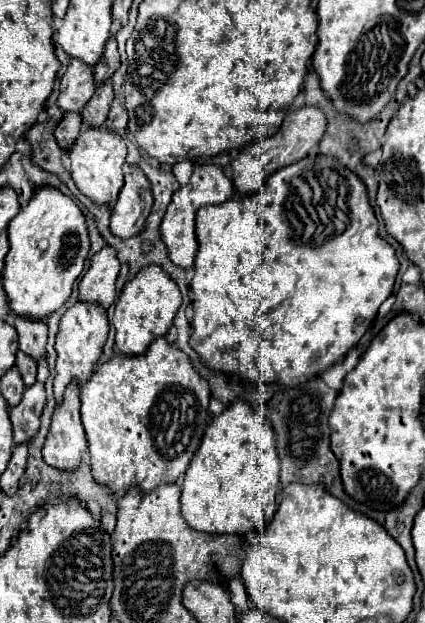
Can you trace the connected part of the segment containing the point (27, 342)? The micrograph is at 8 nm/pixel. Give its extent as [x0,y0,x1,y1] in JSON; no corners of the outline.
[16,316,48,360]

